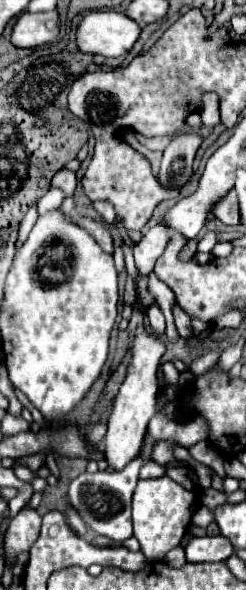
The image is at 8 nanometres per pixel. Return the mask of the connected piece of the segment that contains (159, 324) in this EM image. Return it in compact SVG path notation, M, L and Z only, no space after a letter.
M151 304L147 308L147 318L149 318L149 326L151 326L153 334L155 336L163 336L165 334L165 318L163 318L163 314L161 314L157 304Z

